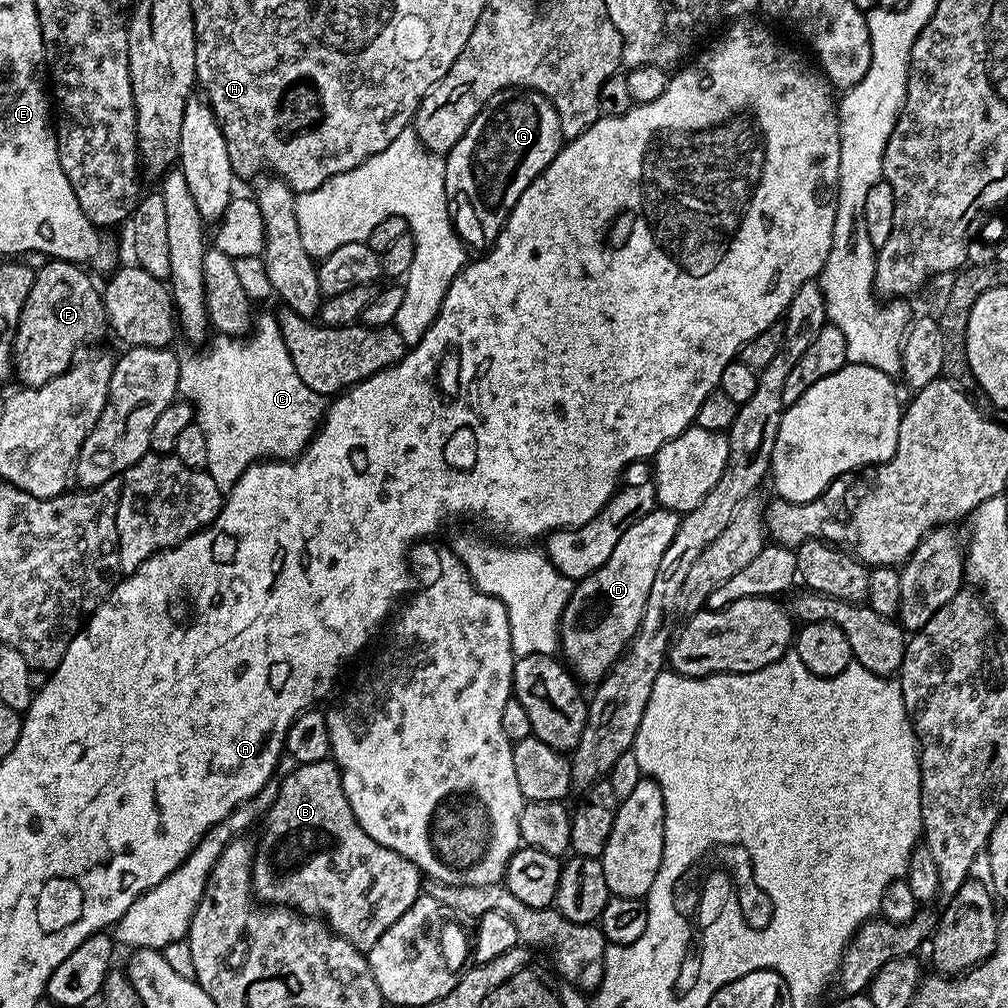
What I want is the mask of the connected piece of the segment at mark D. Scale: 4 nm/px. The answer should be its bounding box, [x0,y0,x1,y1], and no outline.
[559,507,680,681]

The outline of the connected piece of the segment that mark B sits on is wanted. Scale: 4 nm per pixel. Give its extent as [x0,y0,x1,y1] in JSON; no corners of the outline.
[252,758,422,953]

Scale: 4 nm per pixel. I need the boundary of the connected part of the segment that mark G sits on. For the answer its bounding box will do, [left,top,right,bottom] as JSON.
[444,88,562,250]

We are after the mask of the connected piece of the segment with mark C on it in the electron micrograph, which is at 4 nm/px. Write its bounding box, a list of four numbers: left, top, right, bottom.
[178,311,326,490]

